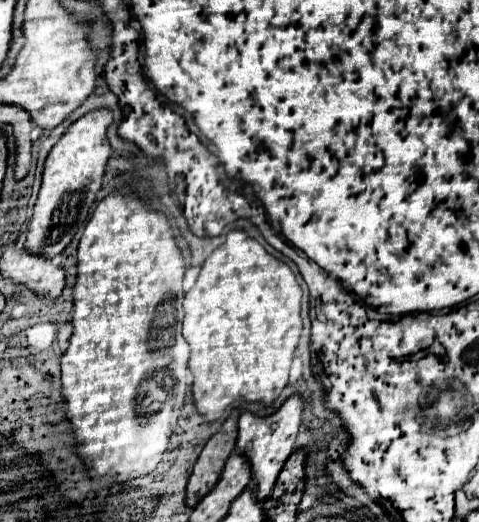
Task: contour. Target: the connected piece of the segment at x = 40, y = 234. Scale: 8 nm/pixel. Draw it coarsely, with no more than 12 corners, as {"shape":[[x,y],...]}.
{"shape":[[108,107],[52,147],[26,235],[54,257],[86,223],[112,153]]}

